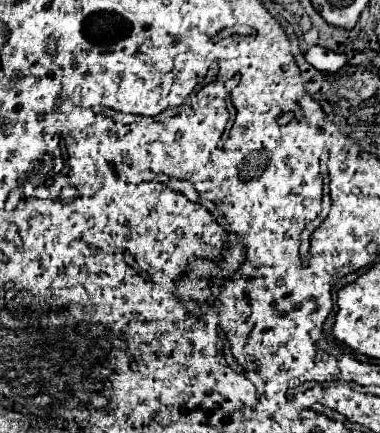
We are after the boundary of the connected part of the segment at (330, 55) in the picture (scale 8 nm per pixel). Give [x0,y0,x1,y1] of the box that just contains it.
[306,46,348,72]

